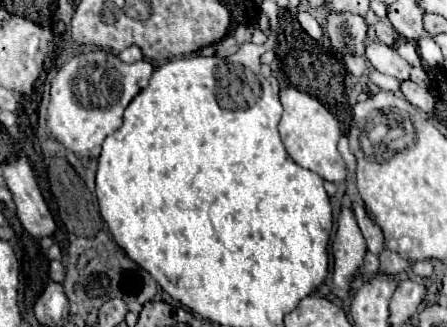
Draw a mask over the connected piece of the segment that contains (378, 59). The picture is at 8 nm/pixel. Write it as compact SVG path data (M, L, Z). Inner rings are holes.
M373 41L367 45L367 59L371 61L373 69L379 73L397 77L397 79L407 79L411 65L397 53L395 47L389 47L381 41Z

